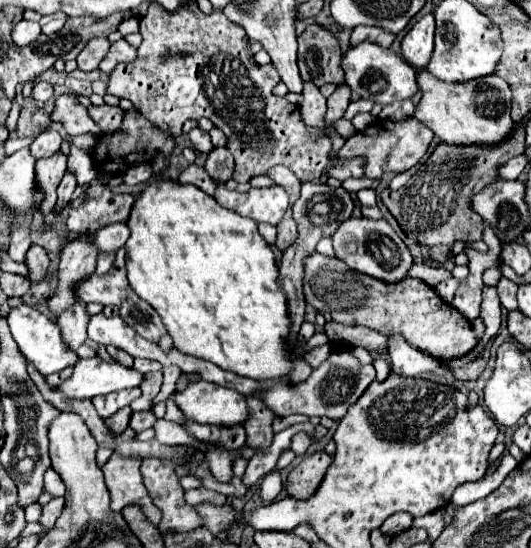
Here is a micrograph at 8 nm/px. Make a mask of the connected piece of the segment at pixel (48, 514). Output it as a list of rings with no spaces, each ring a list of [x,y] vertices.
[[[62,497],[52,499],[50,503],[46,503],[46,505],[42,507],[42,515],[40,515],[40,521],[38,521],[38,523],[44,527],[44,531],[52,529],[52,525],[56,523],[56,519],[58,519],[60,513],[62,513],[62,507],[64,507],[64,499],[62,499]]]

